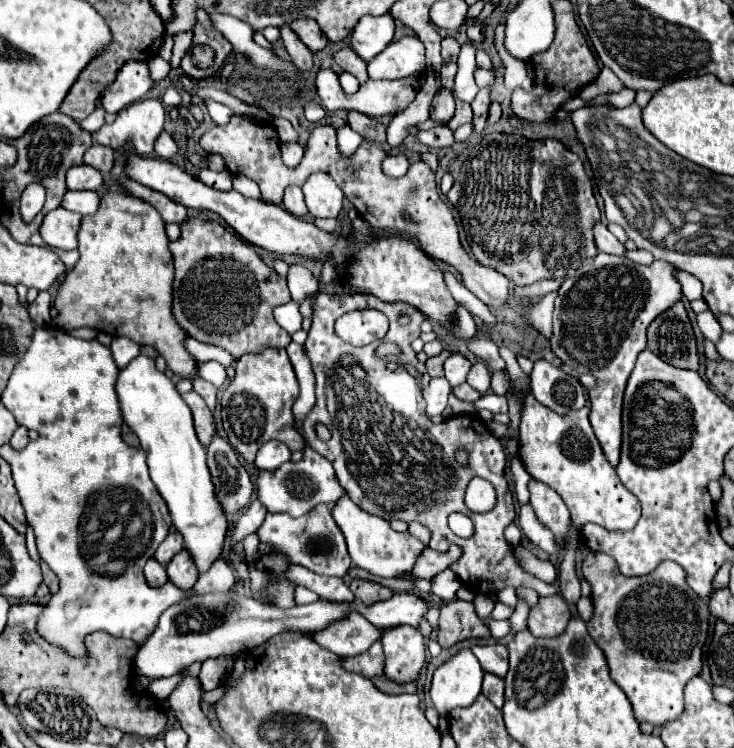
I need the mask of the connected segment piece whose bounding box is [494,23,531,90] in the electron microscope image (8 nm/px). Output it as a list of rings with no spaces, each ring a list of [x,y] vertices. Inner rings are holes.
[[[500,23],[494,36],[494,46],[505,64],[505,86],[513,90],[517,86],[531,86],[531,78],[527,74],[527,64],[515,56],[511,56],[504,46],[505,25]]]

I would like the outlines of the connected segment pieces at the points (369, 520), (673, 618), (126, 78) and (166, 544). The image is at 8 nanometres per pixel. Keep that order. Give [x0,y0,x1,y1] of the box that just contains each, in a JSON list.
[[333,496,425,578],[583,554,709,726],[99,60,155,114],[155,532,183,564]]

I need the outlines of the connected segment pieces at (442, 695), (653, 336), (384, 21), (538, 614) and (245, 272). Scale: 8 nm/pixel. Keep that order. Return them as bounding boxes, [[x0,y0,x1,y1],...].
[[431,650,483,716],[647,302,699,370],[351,14,395,62],[527,594,571,638],[169,218,291,358]]

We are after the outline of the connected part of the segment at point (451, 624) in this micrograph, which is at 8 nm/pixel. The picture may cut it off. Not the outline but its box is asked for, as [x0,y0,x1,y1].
[437,600,489,648]

